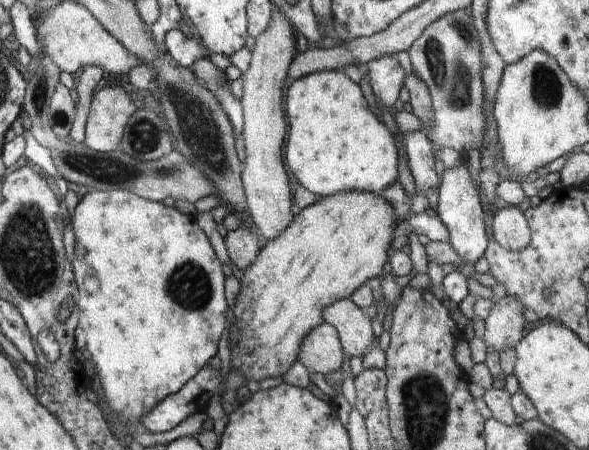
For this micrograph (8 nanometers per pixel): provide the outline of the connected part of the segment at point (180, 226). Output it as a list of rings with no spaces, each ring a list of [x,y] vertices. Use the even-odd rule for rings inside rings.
[[[93,190],[79,200],[71,216],[71,222],[75,230],[75,258],[70,264],[74,278],[77,280],[77,288],[79,288],[79,302],[75,310],[79,310],[79,327],[85,330],[87,337],[85,351],[96,374],[99,374],[105,402],[110,404],[112,411],[119,412],[119,420],[123,424],[137,424],[153,406],[157,405],[157,402],[181,390],[217,354],[217,344],[225,328],[227,302],[225,302],[224,281],[226,276],[223,274],[222,264],[213,246],[205,232],[199,228],[195,218],[181,214],[170,202],[152,202],[136,196],[129,190]]]

